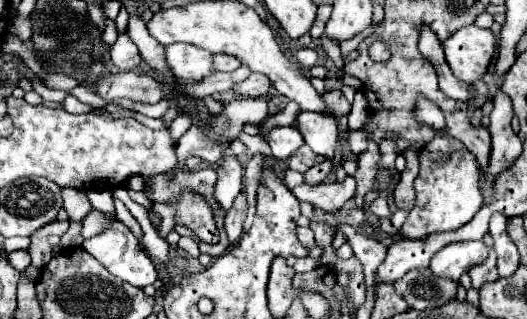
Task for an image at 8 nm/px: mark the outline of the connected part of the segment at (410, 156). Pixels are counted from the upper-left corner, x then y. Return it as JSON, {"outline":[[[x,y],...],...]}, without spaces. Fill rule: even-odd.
{"outline":[[[407,150],[403,156],[407,158],[407,168],[401,172],[401,182],[395,188],[395,204],[401,210],[411,210],[415,206],[415,188],[413,188],[413,180],[419,172],[419,162],[417,162],[417,150]]]}

